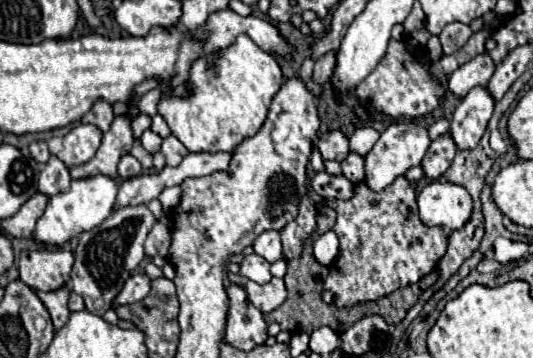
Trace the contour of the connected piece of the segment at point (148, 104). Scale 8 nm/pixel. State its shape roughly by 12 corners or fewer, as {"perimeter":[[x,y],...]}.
{"perimeter":[[165,85],[149,91],[137,107],[149,117],[157,115],[157,101]]}

